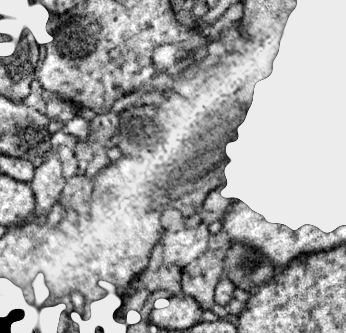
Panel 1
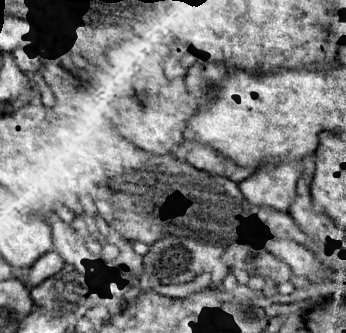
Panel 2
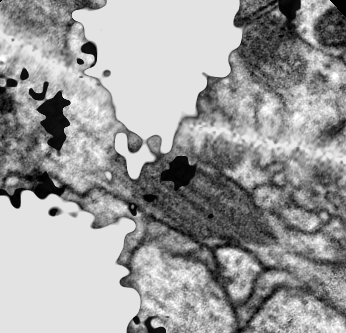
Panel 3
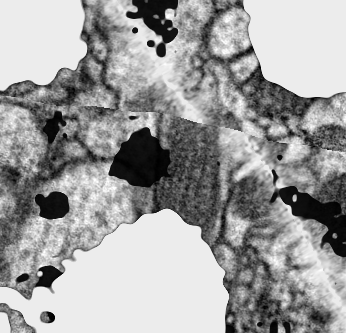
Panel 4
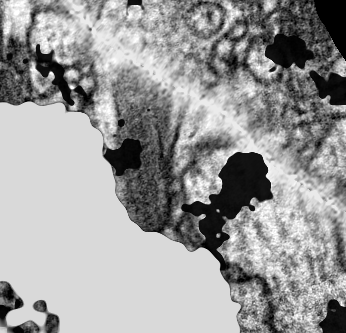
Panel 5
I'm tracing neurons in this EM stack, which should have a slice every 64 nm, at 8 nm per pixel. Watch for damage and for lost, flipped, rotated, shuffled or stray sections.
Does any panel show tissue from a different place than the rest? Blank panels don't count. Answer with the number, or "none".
none

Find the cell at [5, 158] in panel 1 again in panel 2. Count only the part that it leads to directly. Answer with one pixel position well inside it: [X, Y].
[51, 263]

